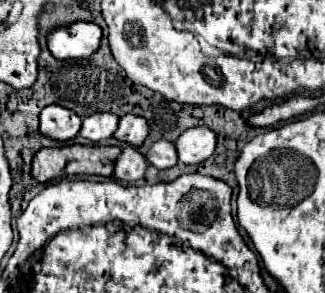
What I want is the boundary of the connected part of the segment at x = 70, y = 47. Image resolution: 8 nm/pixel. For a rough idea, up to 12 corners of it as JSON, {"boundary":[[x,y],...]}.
{"boundary":[[74,21],[54,27],[48,51],[56,59],[82,59],[98,49],[102,29]]}

